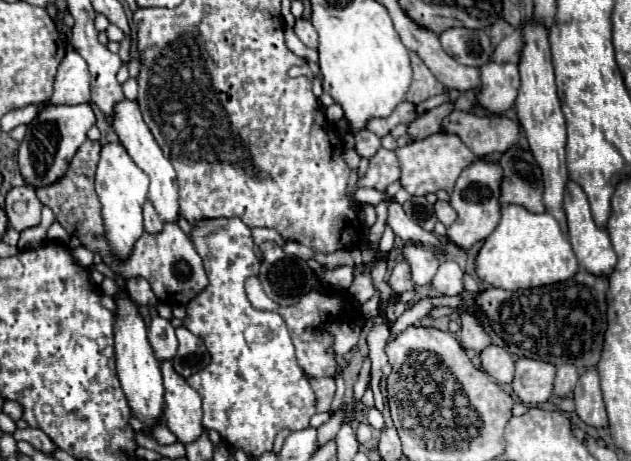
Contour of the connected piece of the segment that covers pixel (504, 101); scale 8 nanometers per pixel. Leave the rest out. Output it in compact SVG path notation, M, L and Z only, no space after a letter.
M490 61L480 69L480 91L476 99L492 115L502 115L514 105L518 89L520 89L518 65L514 63L498 65Z

